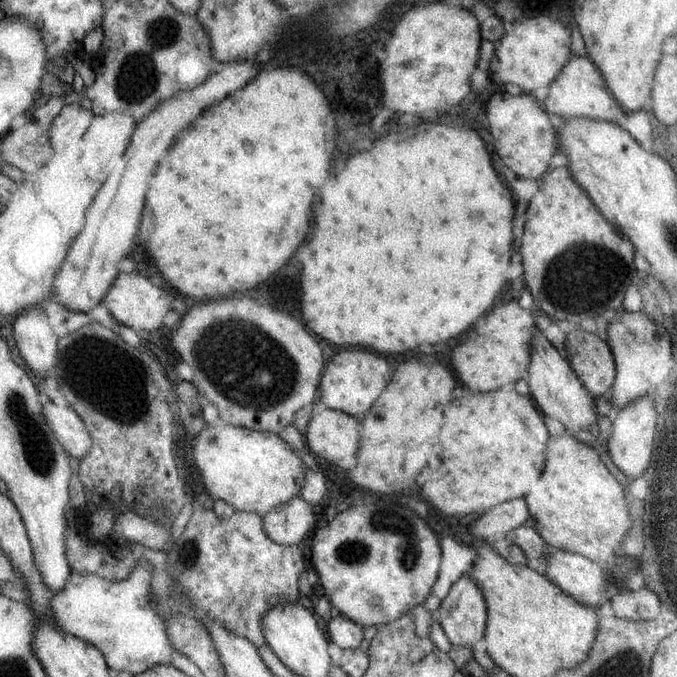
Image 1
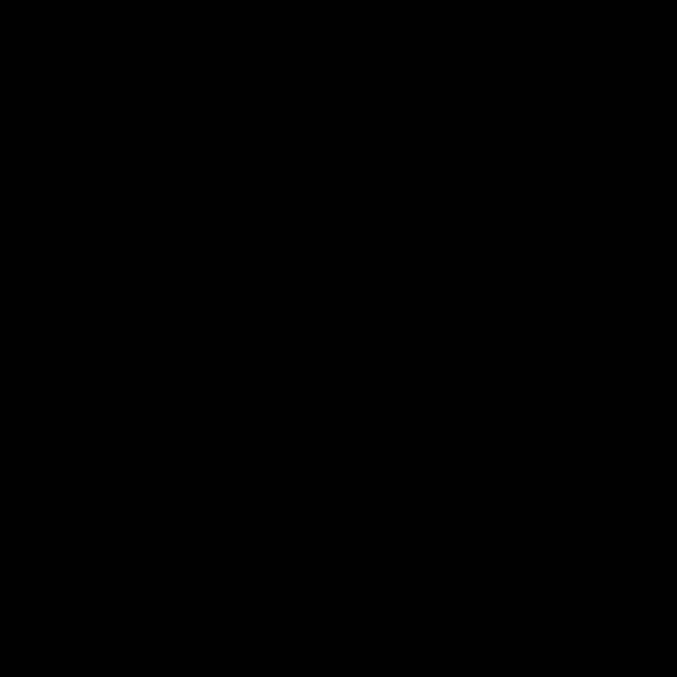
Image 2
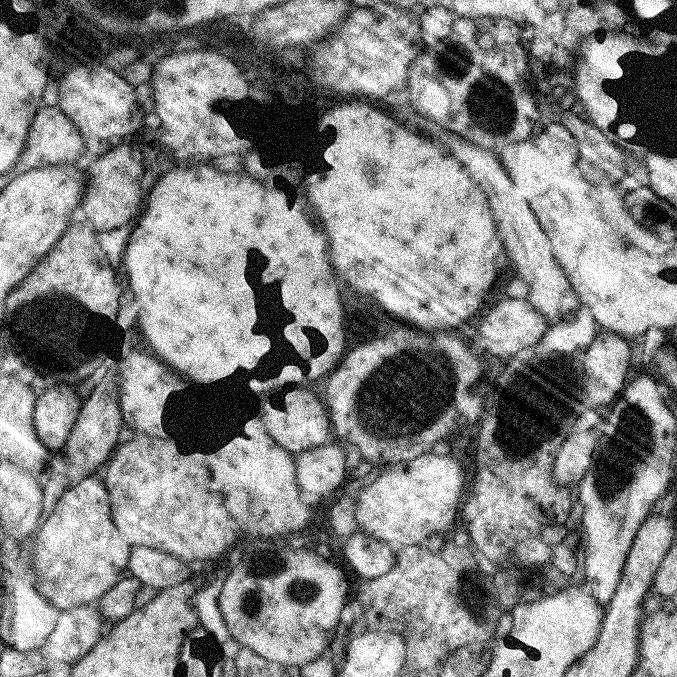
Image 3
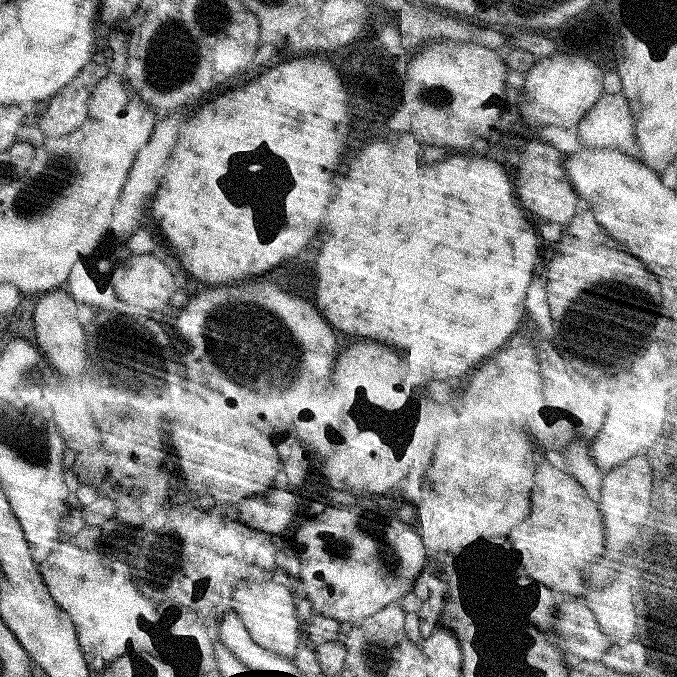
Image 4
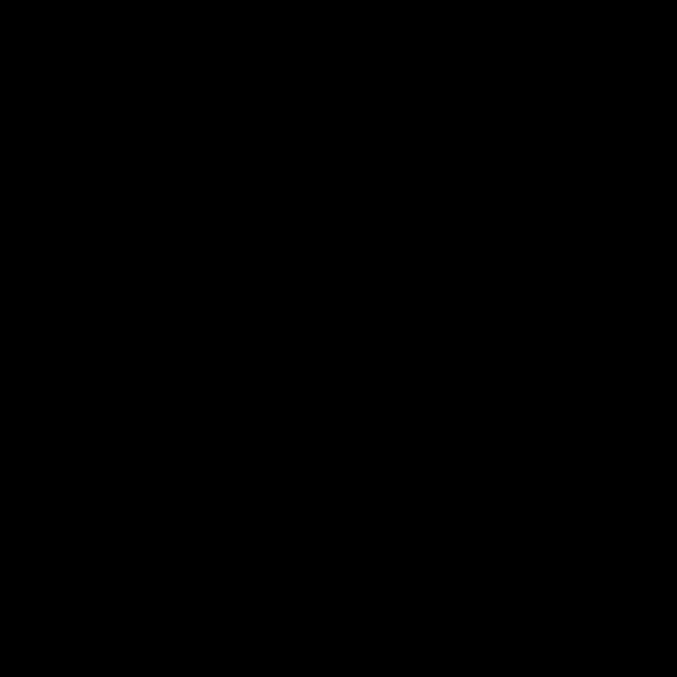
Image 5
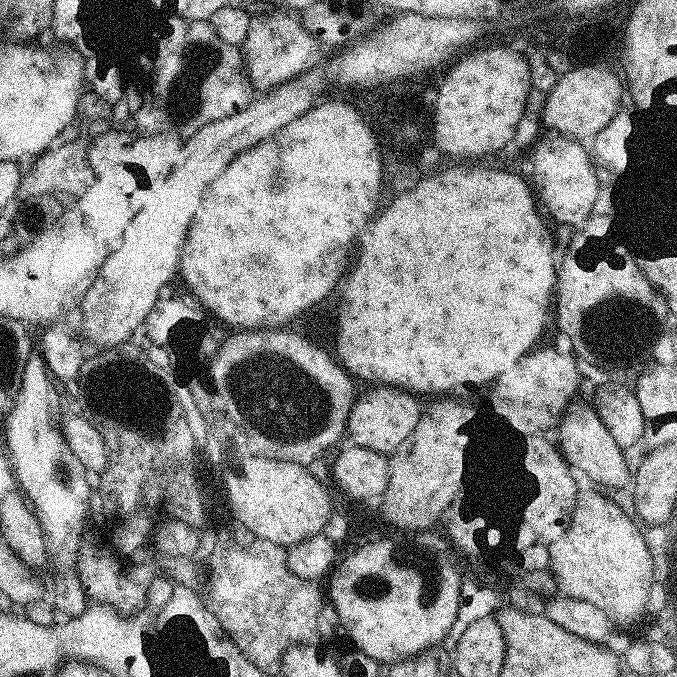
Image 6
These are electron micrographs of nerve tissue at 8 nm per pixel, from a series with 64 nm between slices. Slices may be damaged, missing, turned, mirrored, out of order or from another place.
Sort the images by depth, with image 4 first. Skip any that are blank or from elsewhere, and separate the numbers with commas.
4, 3, 1, 6

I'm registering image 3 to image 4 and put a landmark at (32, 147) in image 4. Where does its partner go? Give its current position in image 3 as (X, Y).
(629, 191)

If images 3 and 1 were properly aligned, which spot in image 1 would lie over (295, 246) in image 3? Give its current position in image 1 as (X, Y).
(342, 208)

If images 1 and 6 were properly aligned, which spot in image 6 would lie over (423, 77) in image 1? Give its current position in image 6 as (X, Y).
(470, 120)

